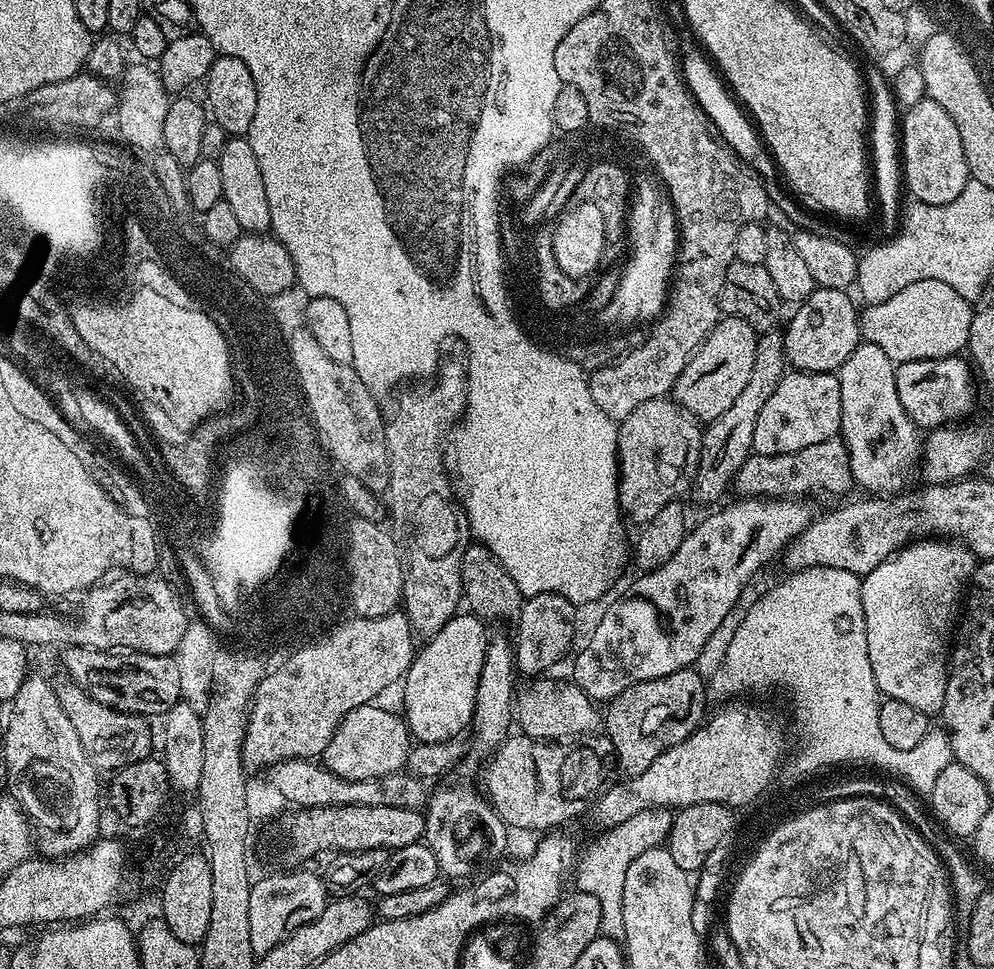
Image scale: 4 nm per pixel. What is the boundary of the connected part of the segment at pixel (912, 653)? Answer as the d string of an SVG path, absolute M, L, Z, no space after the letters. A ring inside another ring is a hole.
M925 538L907 544L896 555L882 562L882 566L870 570L870 574L861 579L860 597L866 622L866 650L870 650L870 670L874 670L874 682L881 697L906 702L906 706L922 710L929 718L935 717L935 712L936 715L943 713L950 667L950 637L954 632L954 621L962 597L969 587L977 563L977 557L968 551L965 544L948 538Z

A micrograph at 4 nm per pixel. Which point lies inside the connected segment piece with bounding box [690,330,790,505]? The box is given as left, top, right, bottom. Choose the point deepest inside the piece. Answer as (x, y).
(727, 442)

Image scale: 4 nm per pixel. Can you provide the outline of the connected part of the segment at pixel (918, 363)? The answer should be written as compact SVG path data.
M957 354L933 360L911 360L896 364L898 398L906 414L921 430L931 430L960 422L976 400L974 368L963 355Z

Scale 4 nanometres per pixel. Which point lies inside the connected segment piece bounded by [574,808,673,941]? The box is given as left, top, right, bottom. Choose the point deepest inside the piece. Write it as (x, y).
(601, 871)

